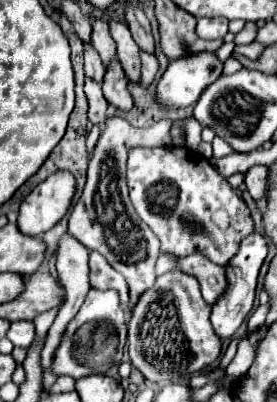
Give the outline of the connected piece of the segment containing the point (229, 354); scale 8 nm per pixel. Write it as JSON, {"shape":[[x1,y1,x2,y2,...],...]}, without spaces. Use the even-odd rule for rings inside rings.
{"shape":[[232,338,232,342,228,344,228,348,226,348,226,352,224,352,224,356,222,356,218,368,224,370,224,368,232,362,232,358,234,358,234,354,236,354,236,350,238,350,238,342,240,342,240,338]]}

